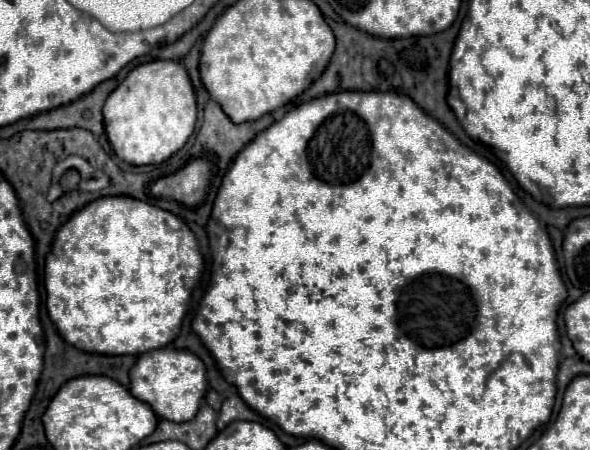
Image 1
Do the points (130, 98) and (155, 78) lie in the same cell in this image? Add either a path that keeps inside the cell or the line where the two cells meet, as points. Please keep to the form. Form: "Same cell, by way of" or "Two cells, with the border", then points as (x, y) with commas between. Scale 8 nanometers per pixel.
Same cell, by way of (152, 99)

